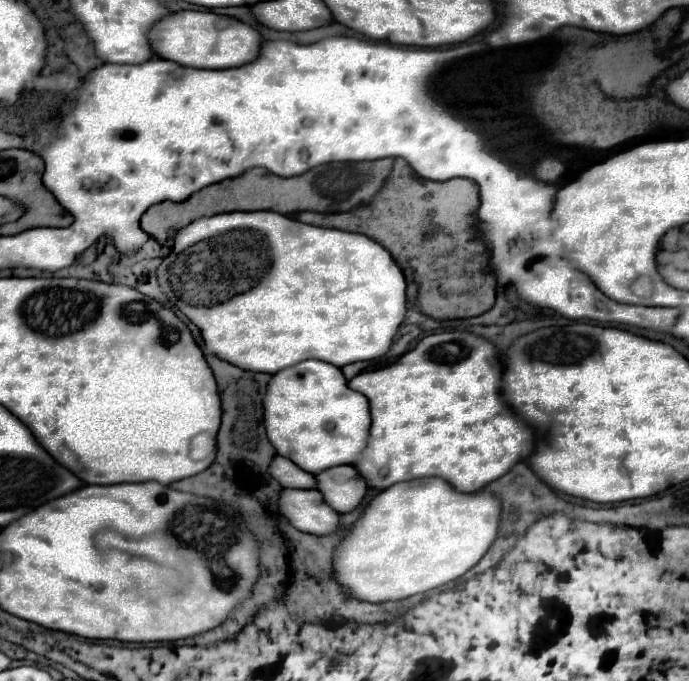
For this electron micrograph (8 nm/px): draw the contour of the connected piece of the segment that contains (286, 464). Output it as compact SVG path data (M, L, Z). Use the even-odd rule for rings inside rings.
M273 456L269 464L269 474L283 486L283 488L315 488L313 474L295 466L289 458Z

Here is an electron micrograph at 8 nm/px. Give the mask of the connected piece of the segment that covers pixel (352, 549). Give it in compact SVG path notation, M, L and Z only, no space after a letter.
M421 478L379 492L333 554L337 584L363 602L403 600L463 576L497 536L501 502L489 492L461 494L441 478Z

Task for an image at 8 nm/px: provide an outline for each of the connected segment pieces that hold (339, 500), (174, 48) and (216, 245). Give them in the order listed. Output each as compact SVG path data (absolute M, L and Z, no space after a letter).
M333 466L315 474L317 490L321 490L325 502L337 512L351 512L365 496L365 480L353 466Z
M181 10L169 14L169 18L161 18L161 22L155 22L149 32L149 42L153 52L163 60L193 68L235 68L259 56L261 36L237 18L201 10Z
M229 212L229 214L215 214L215 216L205 216L197 218L185 228L181 228L175 236L175 244L171 252L163 258L163 262L157 268L157 280L159 288L165 292L169 302L177 306L203 334L205 346L217 354L221 360L239 366L241 370L249 372L267 372L275 374L277 370L283 370L287 366L293 366L297 362L317 358L325 360L333 366L343 368L345 364L353 362L363 362L363 360L375 360L383 356L393 342L393 336L397 334L403 318L405 318L405 278L397 264L393 262L391 254L371 238L363 234L353 234L353 232L343 232L343 230L329 230L329 228L319 228L319 226L309 226L299 220L287 218L279 212Z

